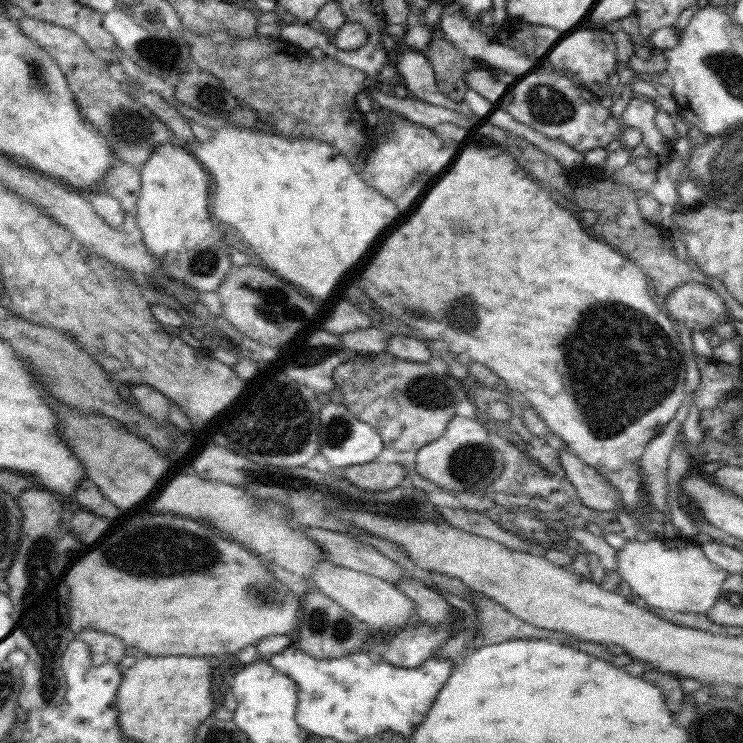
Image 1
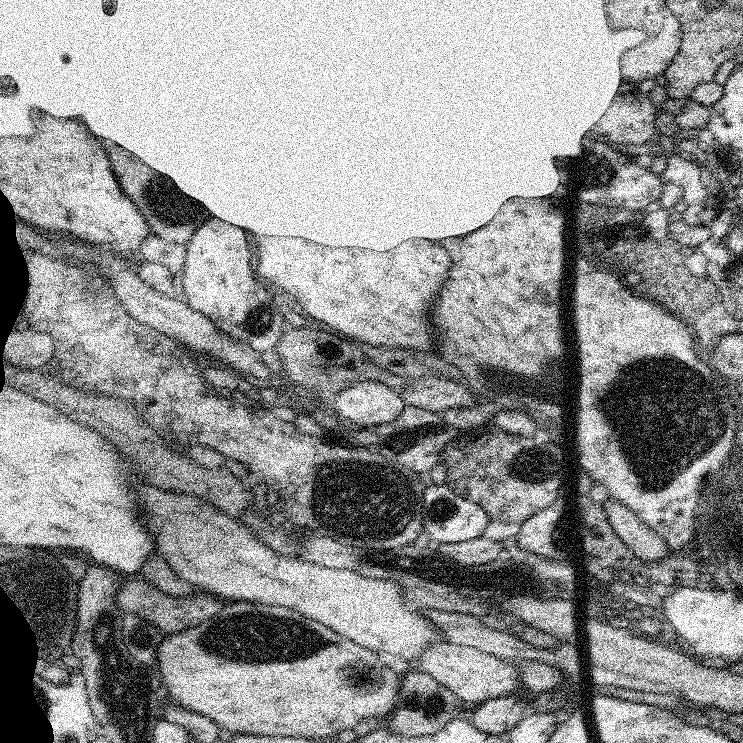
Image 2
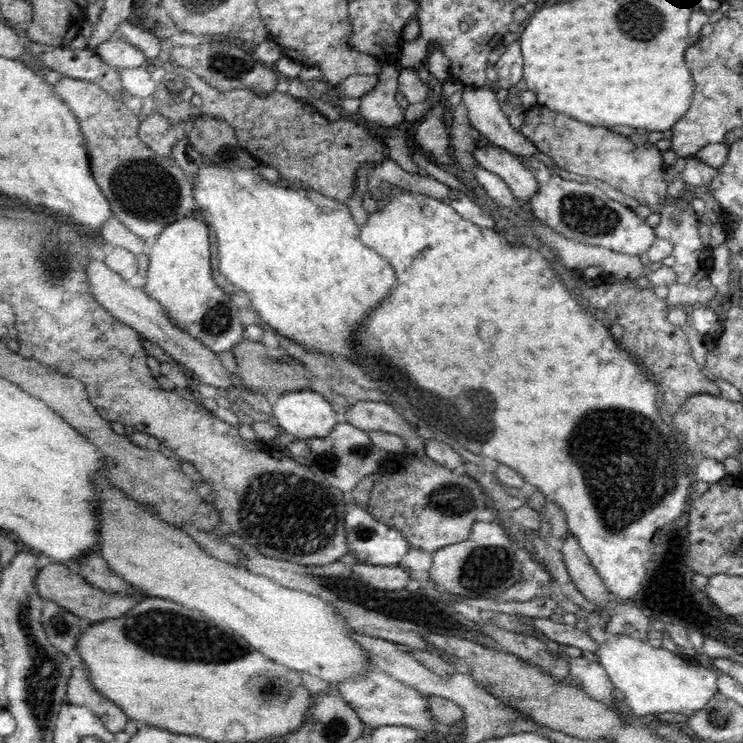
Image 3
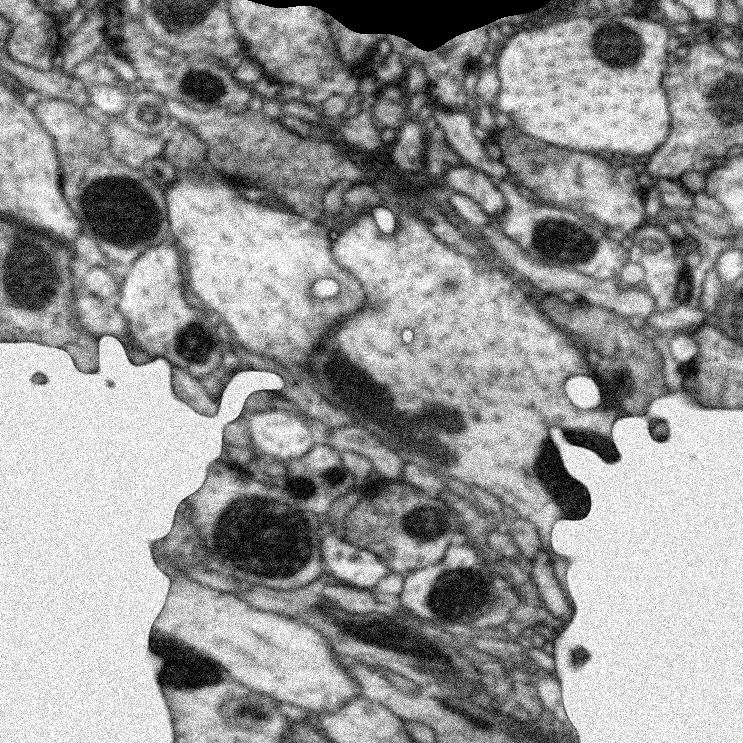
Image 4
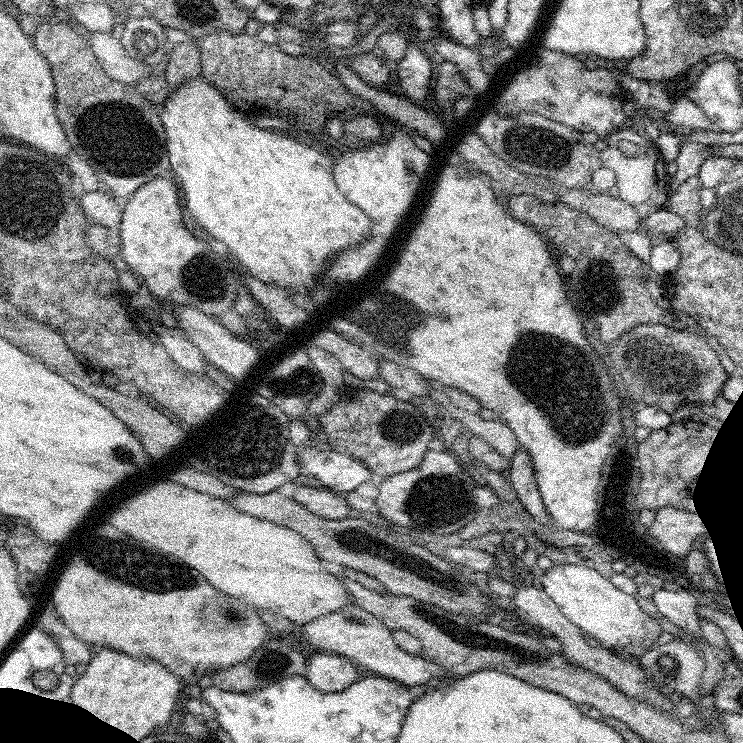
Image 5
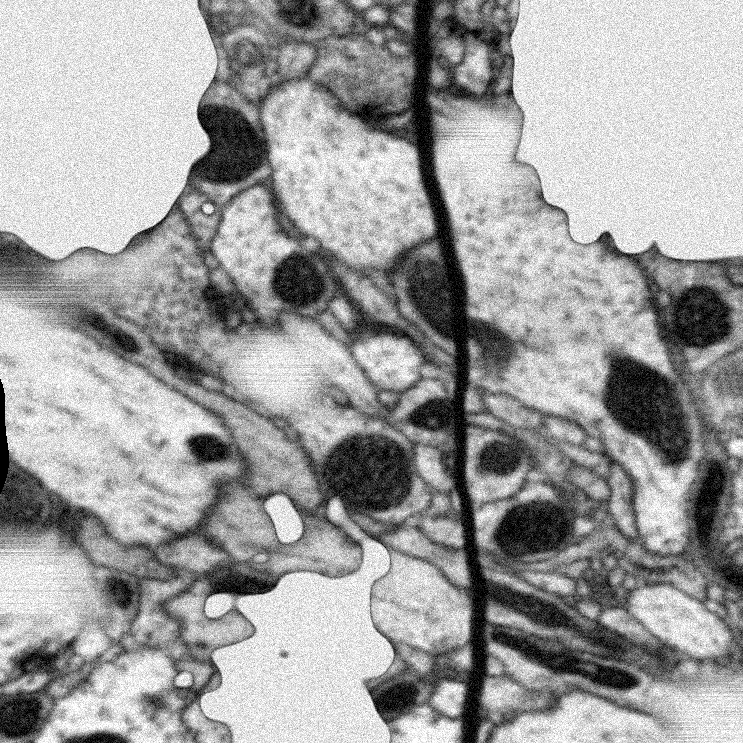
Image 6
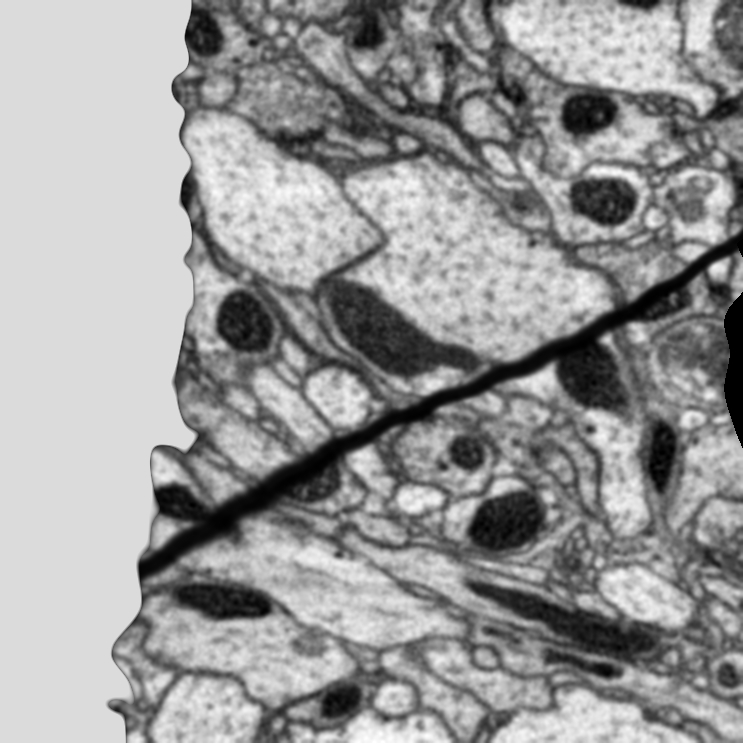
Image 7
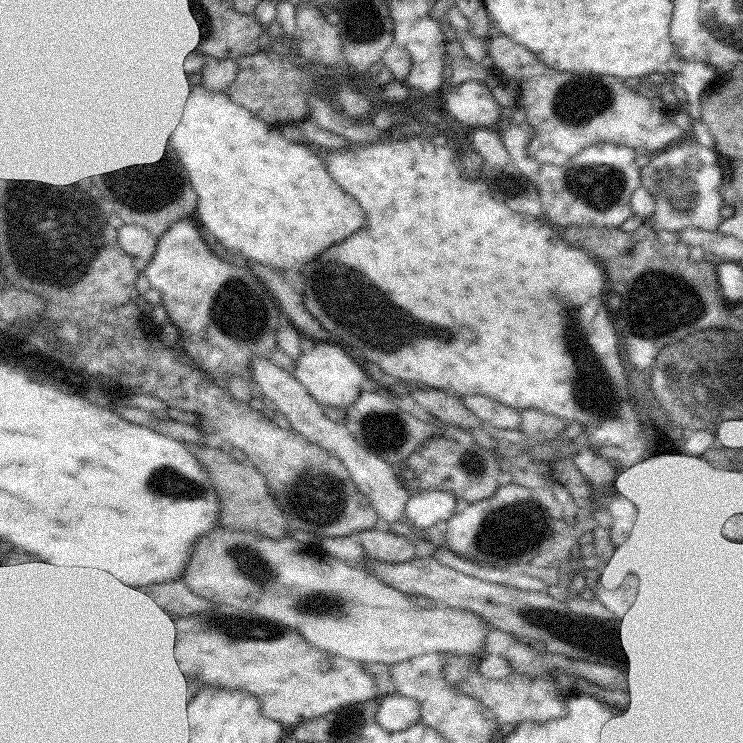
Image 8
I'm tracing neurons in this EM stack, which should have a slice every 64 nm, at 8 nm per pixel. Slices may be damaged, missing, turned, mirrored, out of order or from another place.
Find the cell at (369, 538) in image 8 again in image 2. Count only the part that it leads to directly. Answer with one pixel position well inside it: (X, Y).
(482, 550)

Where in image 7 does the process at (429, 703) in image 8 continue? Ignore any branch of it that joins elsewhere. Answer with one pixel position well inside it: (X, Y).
(464, 714)

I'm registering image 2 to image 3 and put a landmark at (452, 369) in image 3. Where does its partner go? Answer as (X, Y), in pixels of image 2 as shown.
(518, 337)

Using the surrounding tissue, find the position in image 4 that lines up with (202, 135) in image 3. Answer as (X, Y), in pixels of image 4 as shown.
(177, 157)

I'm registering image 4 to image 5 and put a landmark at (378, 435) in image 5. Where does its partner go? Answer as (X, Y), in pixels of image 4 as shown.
(403, 531)

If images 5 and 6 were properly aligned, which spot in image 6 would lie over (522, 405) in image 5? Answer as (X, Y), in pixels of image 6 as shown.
(621, 435)

